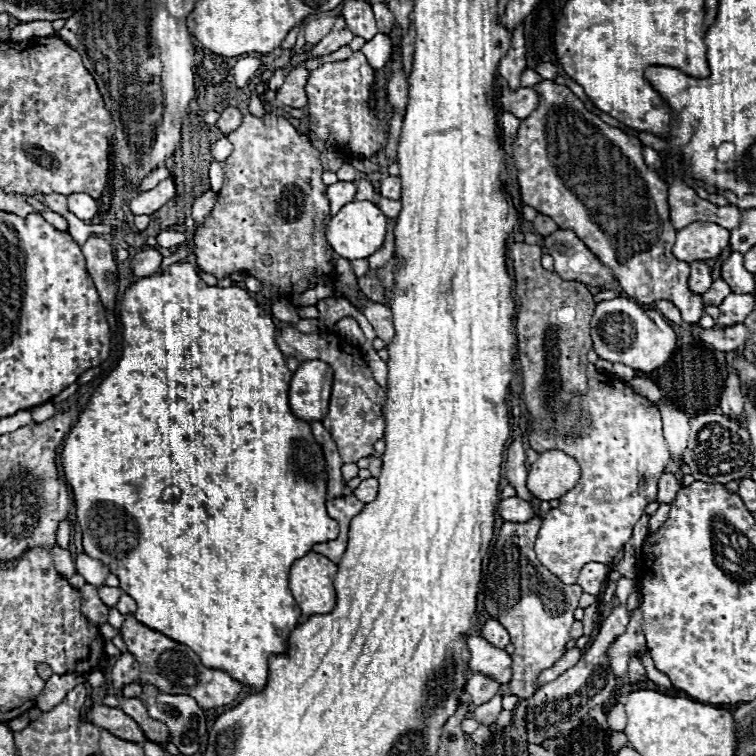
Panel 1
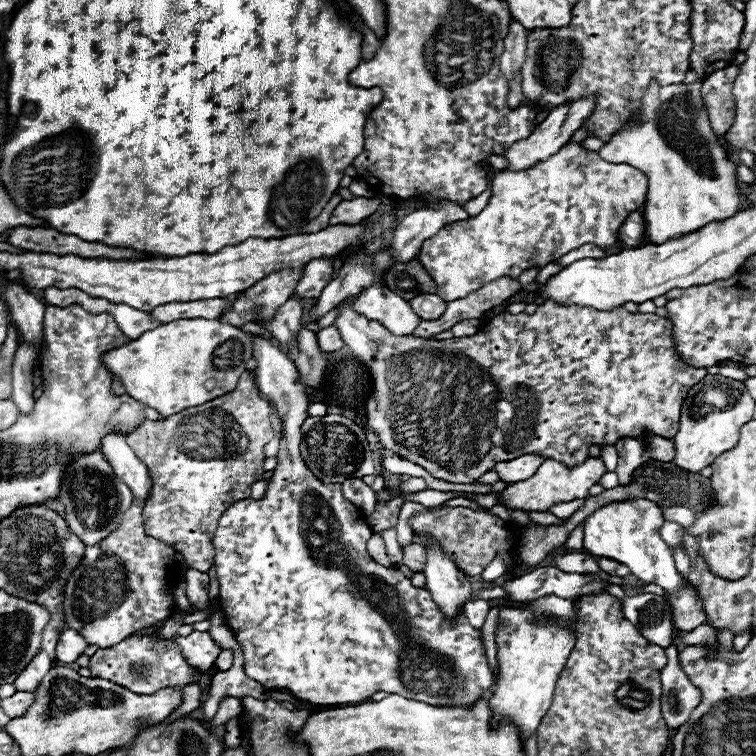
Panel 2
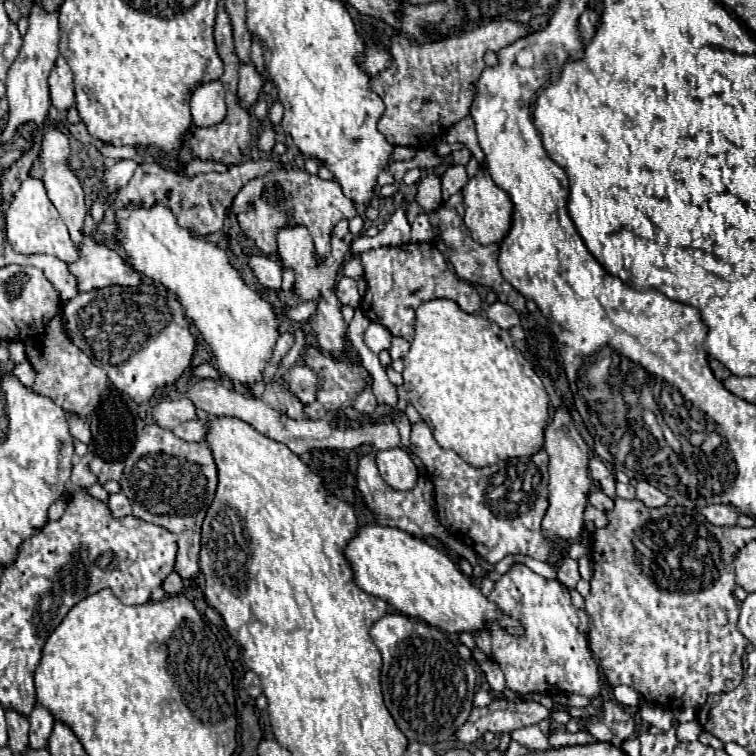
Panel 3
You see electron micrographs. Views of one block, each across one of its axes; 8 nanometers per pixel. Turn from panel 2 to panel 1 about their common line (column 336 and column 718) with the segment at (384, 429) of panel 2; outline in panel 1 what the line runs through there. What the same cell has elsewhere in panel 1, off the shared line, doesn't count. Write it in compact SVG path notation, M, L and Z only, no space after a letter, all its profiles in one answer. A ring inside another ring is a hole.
M730 294L720 304L720 318L716 318L716 328L728 328L734 324L742 324L750 310L754 308L752 294Z

